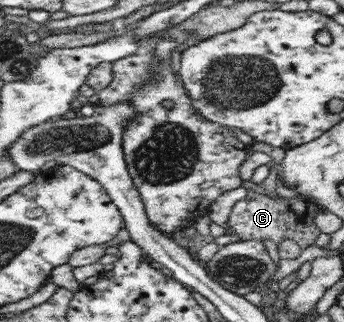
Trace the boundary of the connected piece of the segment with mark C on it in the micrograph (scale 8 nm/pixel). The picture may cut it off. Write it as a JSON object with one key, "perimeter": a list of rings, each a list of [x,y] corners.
{"perimeter":[[[254,192],[234,204],[229,217],[229,227],[239,240],[268,239],[278,245],[283,239],[292,239],[303,249],[312,245],[314,239],[320,235],[313,221],[314,217],[323,211],[314,200],[302,195],[272,198]]]}

